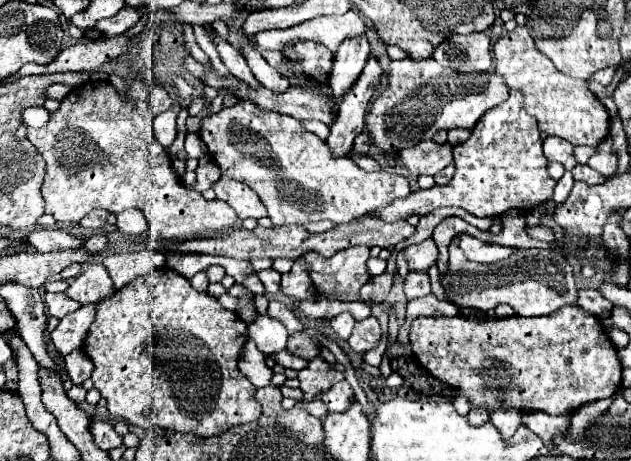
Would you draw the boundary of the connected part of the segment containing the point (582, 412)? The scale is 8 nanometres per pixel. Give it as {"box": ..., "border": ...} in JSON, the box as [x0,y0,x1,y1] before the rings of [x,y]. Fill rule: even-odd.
{"box":[568,395,615,435],"border":[[[615,395],[580,407],[572,415],[572,423],[570,423],[570,433],[568,435],[580,435],[580,431],[584,431],[584,427],[588,427],[588,423],[592,423],[592,419],[598,419],[598,415],[604,415],[604,411],[608,411],[608,407],[610,407],[614,397]]]}

